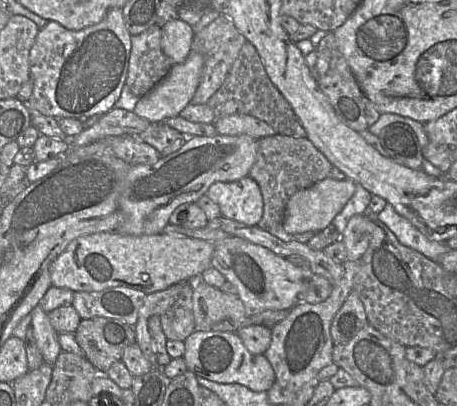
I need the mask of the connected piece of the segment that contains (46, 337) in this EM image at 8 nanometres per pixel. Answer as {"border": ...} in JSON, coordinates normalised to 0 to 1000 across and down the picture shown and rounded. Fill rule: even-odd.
{"border":[[[85,751],[74,756],[66,773],[70,778],[68,808],[72,828],[94,877],[94,889],[118,899],[125,877],[136,865],[127,840],[127,818],[109,796],[105,771]]]}

